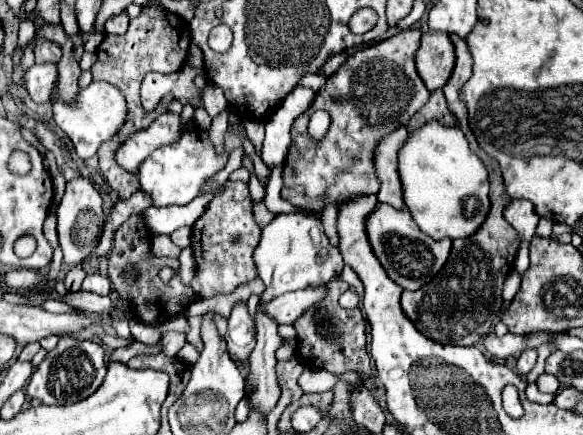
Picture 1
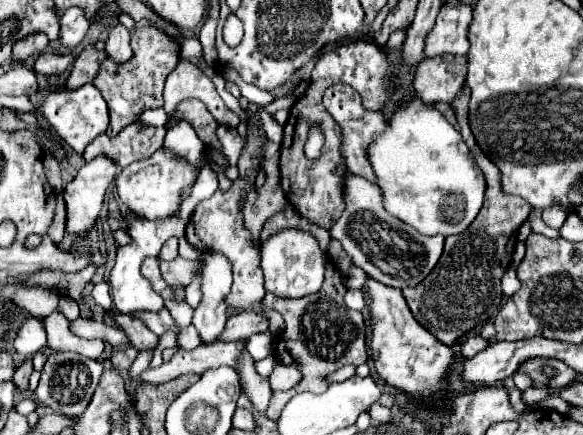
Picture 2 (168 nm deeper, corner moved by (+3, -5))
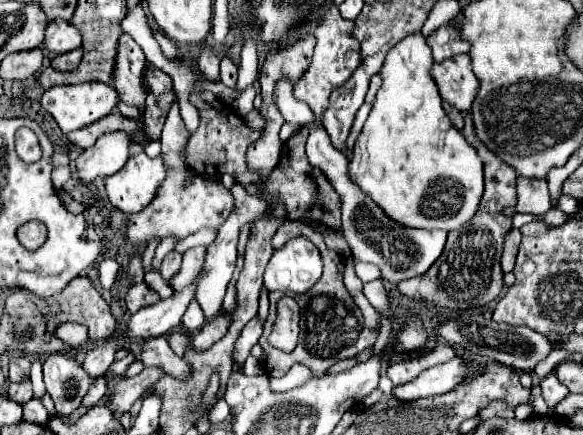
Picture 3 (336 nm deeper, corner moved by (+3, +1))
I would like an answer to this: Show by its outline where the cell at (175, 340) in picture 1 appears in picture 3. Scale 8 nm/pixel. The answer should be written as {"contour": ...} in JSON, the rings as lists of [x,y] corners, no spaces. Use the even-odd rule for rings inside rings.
{"contour":[[[193,299],[188,306],[188,310],[186,310],[186,314],[184,314],[184,318],[182,318],[182,324],[184,324],[190,332],[196,332],[204,322],[206,322],[206,318],[204,318],[204,314],[202,314],[202,308],[198,306],[196,299]]]}

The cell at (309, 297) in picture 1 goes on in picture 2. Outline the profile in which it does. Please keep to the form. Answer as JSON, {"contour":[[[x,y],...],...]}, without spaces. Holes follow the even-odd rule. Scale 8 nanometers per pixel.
{"contour":[[[254,312],[234,314],[228,318],[226,328],[218,336],[218,340],[220,342],[232,342],[232,340],[250,338],[254,332],[266,332],[268,324],[264,324],[264,320],[266,318],[262,314],[254,314]]]}

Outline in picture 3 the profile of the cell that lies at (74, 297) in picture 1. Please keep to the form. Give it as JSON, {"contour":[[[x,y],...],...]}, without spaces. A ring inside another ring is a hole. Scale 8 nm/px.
{"contour":[[[166,336],[164,338],[148,338],[146,342],[142,342],[138,358],[144,362],[144,366],[158,366],[174,378],[186,378],[190,374],[190,366],[172,352]]]}

